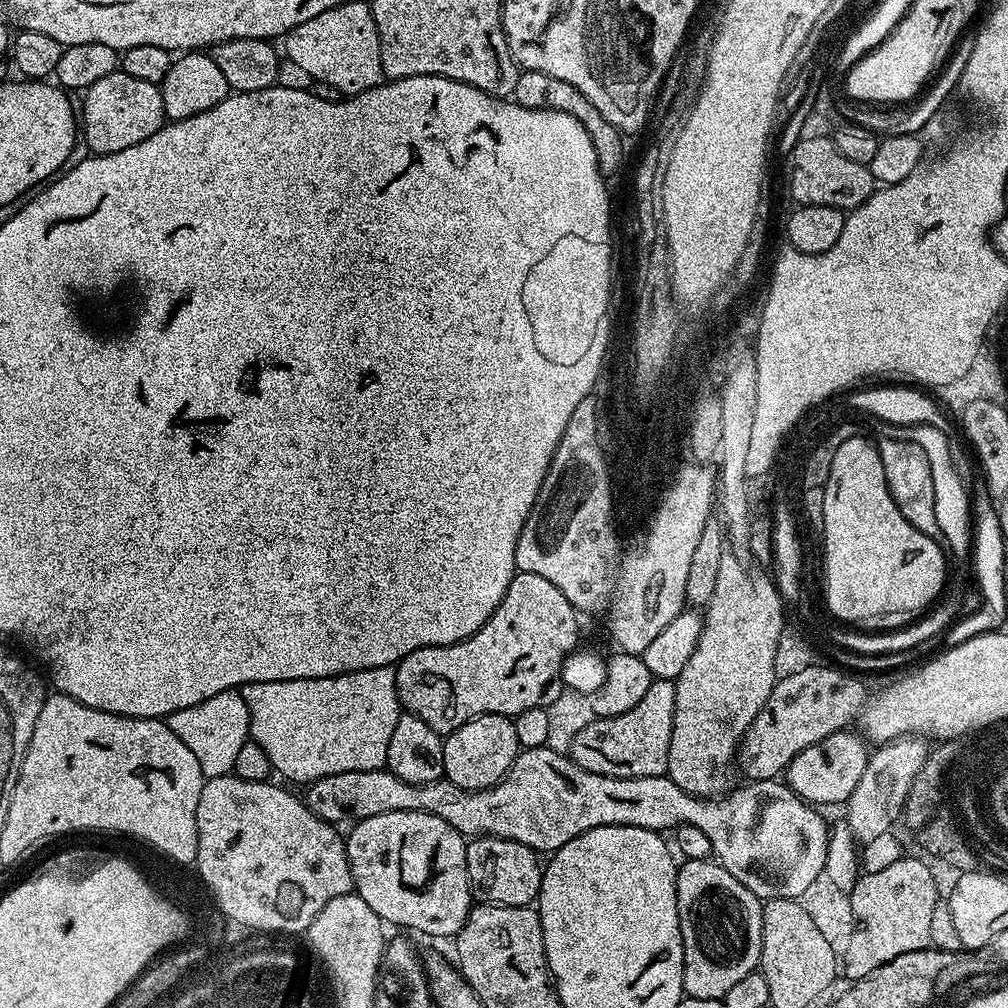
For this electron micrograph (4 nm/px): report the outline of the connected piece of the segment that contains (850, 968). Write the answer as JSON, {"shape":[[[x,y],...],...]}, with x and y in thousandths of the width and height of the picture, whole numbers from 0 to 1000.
{"shape":[[[898,848],[891,855],[886,855],[884,859],[879,859],[879,863],[867,863],[866,865],[853,867],[845,883],[844,892],[848,921],[843,929],[842,937],[835,942],[835,964],[836,967],[838,964],[838,966],[842,968],[840,970],[842,973],[848,974],[850,972],[856,972],[857,969],[863,967],[864,964],[871,962],[871,958],[879,958],[879,954],[887,954],[887,950],[891,950],[891,946],[903,946],[907,942],[915,942],[924,938],[923,911],[927,911],[927,899],[931,892],[931,886],[929,886],[929,869],[915,854],[908,853],[907,850]]]}

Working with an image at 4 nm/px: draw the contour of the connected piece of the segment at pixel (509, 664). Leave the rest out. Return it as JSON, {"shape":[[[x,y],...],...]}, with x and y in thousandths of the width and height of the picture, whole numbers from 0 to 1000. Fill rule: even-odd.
{"shape":[[[513,567],[494,605],[490,605],[487,613],[465,635],[442,641],[416,643],[403,649],[403,653],[392,660],[393,688],[398,703],[413,709],[429,724],[443,728],[454,724],[472,710],[494,708],[511,712],[516,706],[543,700],[557,687],[558,679],[554,672],[560,655],[573,643],[571,634],[575,631],[575,619],[571,611],[572,604],[568,603],[562,589],[550,581],[550,577],[534,573],[534,569]]]}

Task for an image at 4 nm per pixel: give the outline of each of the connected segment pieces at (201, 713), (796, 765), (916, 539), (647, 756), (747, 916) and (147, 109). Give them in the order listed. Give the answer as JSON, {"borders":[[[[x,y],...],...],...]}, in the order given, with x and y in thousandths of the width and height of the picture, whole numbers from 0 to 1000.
{"borders":[[[[237,685],[212,688],[212,692],[204,692],[204,696],[185,700],[185,704],[173,704],[166,710],[165,717],[188,743],[188,748],[192,748],[204,772],[227,769],[240,740],[248,733],[248,708]]],[[[838,724],[823,728],[819,734],[808,740],[800,740],[800,744],[793,746],[782,757],[780,777],[795,794],[807,800],[817,800],[813,798],[833,800],[841,795],[847,785],[847,780],[855,772],[855,766],[859,764],[863,749],[862,739],[856,729],[846,726]]],[[[837,433],[827,443],[826,461],[823,462],[822,474],[818,478],[818,532],[815,535],[817,541],[817,571],[821,574],[819,587],[825,591],[825,604],[834,609],[854,611],[855,609],[867,609],[868,611],[887,611],[895,605],[903,605],[908,599],[917,599],[921,591],[927,590],[931,582],[931,558],[935,555],[935,544],[932,540],[926,540],[924,534],[915,530],[895,510],[895,506],[888,500],[884,487],[881,484],[879,467],[876,465],[870,441],[857,433]]],[[[648,674],[637,694],[621,708],[592,711],[577,722],[566,736],[564,751],[578,763],[603,771],[635,772],[660,769],[663,763],[665,728],[668,726],[670,691],[671,681],[668,676]]],[[[709,852],[679,853],[671,862],[671,894],[675,926],[679,939],[679,987],[688,992],[717,993],[720,982],[740,966],[751,963],[756,942],[756,907],[758,897],[740,883]]],[[[120,69],[105,73],[105,77],[97,77],[82,95],[81,139],[87,142],[86,150],[97,155],[125,149],[125,145],[137,145],[137,141],[145,141],[149,133],[165,122],[158,86]]]]}

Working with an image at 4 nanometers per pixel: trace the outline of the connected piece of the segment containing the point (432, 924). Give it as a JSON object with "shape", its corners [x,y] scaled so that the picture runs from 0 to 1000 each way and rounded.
{"shape":[[[388,806],[387,808],[371,808],[371,812],[352,814],[346,821],[349,822],[343,825],[343,836],[345,839],[345,858],[349,864],[349,879],[352,888],[357,889],[359,895],[363,895],[363,899],[367,899],[367,903],[371,903],[371,907],[375,907],[375,911],[381,914],[382,918],[394,917],[397,921],[410,921],[411,924],[418,925],[421,929],[444,929],[444,931],[450,931],[456,926],[458,919],[464,913],[464,908],[469,903],[470,886],[468,877],[464,874],[464,860],[462,859],[464,839],[461,830],[457,829],[454,823],[450,823],[450,819],[438,815],[438,812],[435,812],[431,808]]]}

